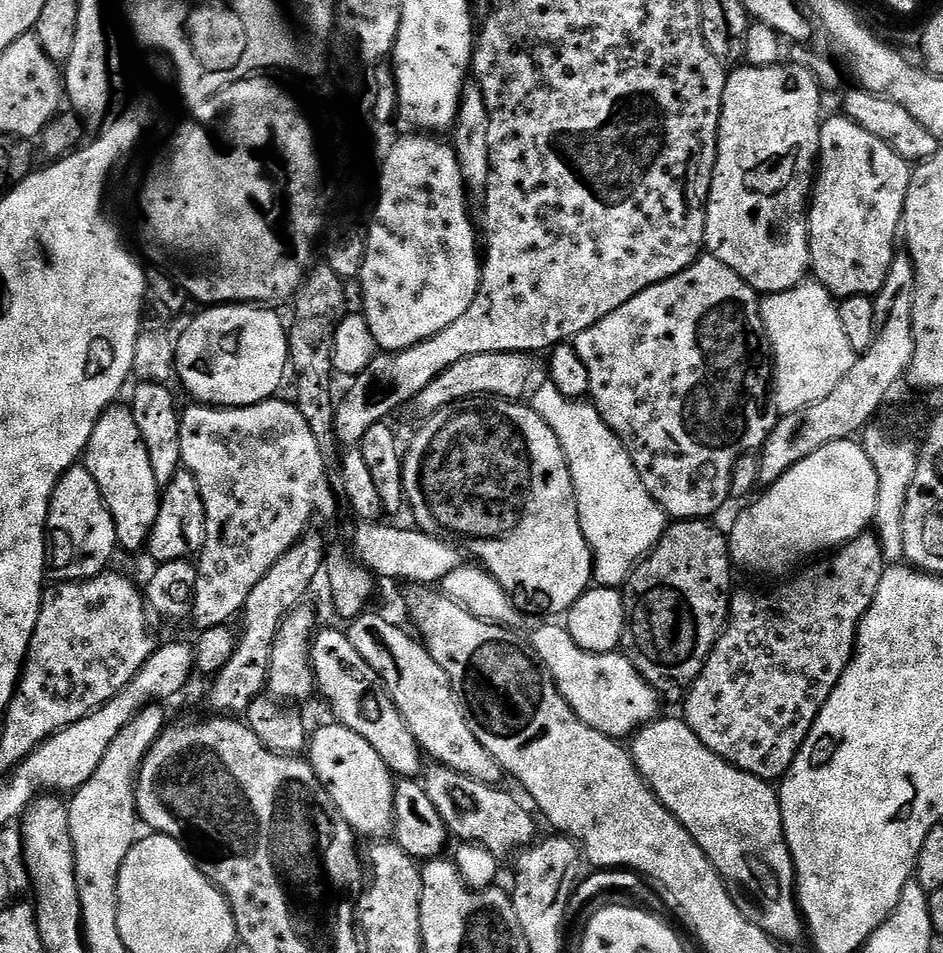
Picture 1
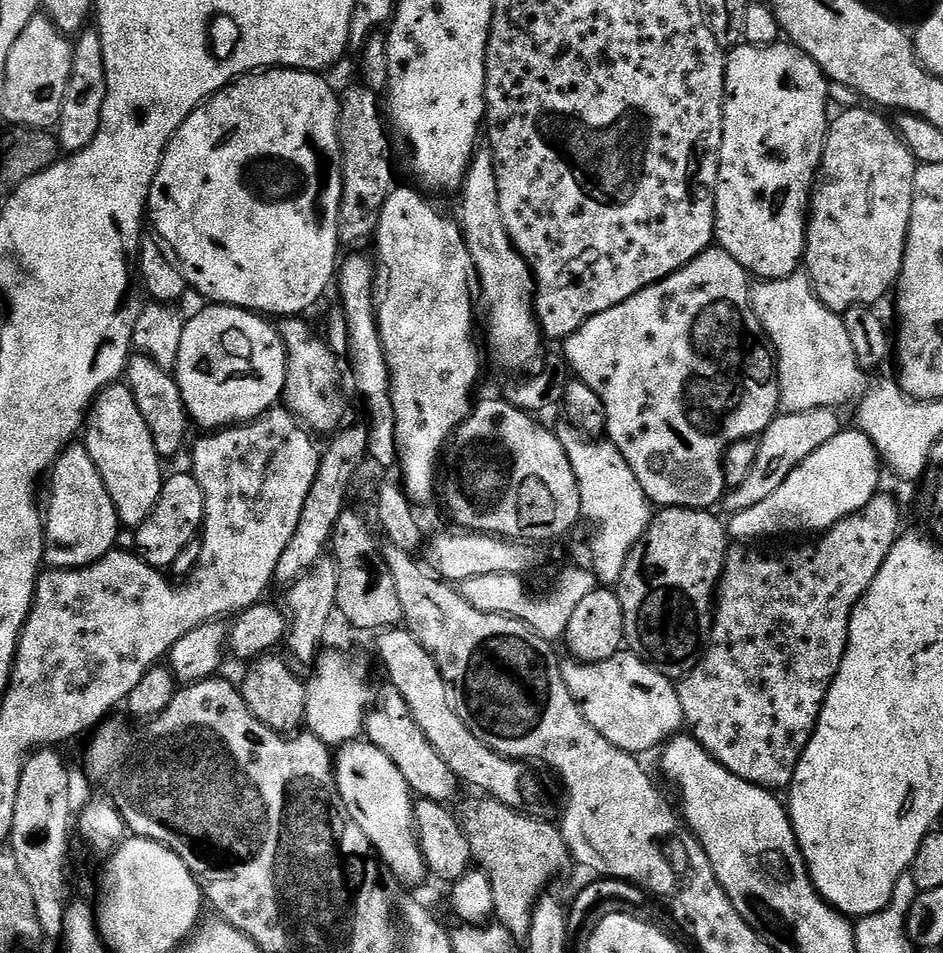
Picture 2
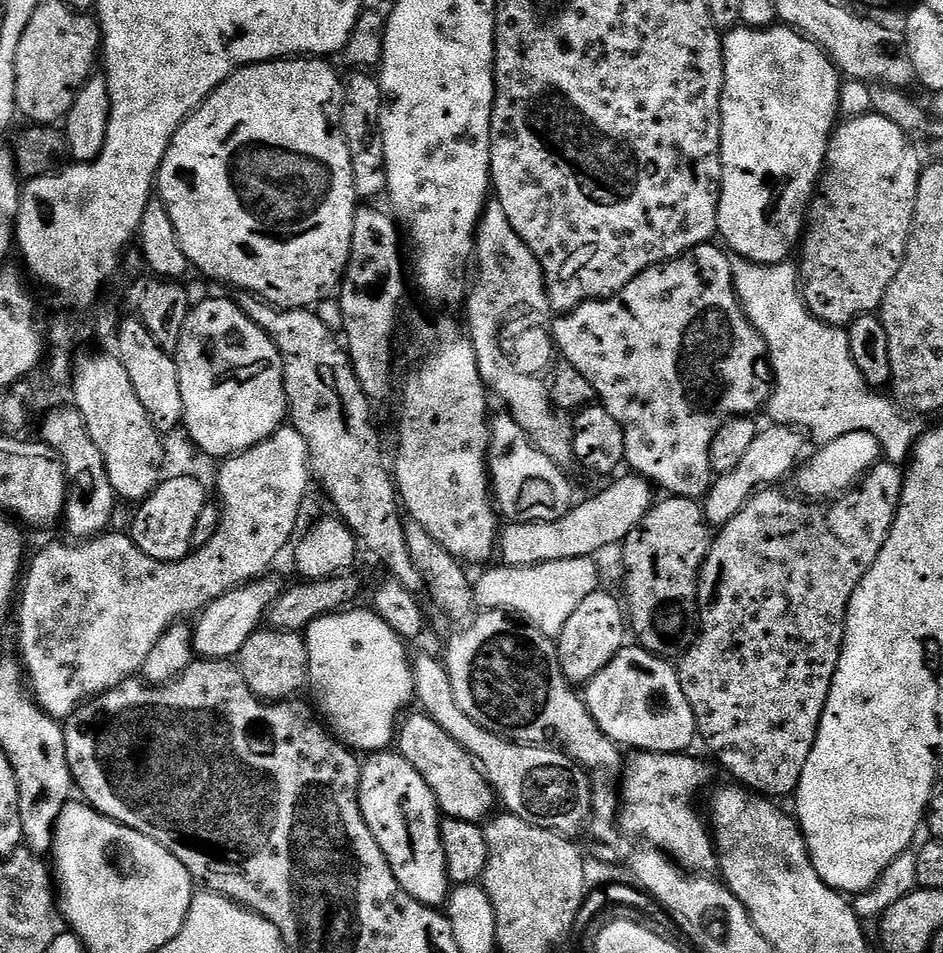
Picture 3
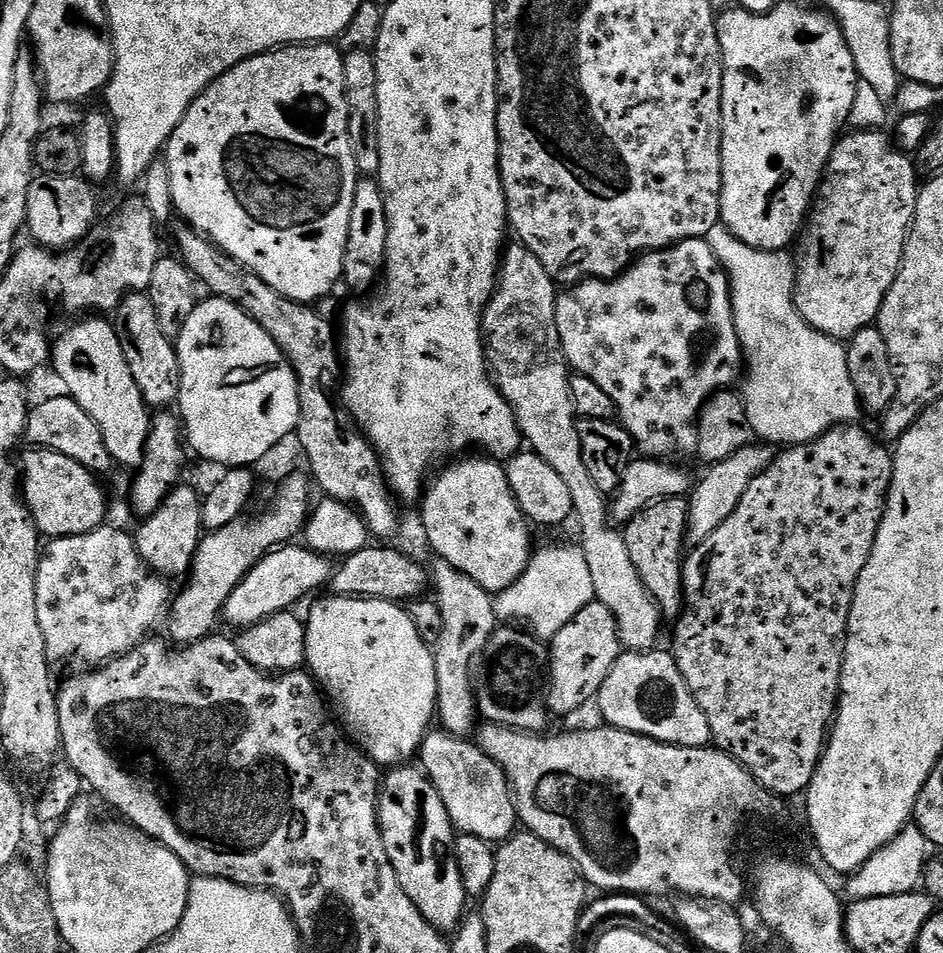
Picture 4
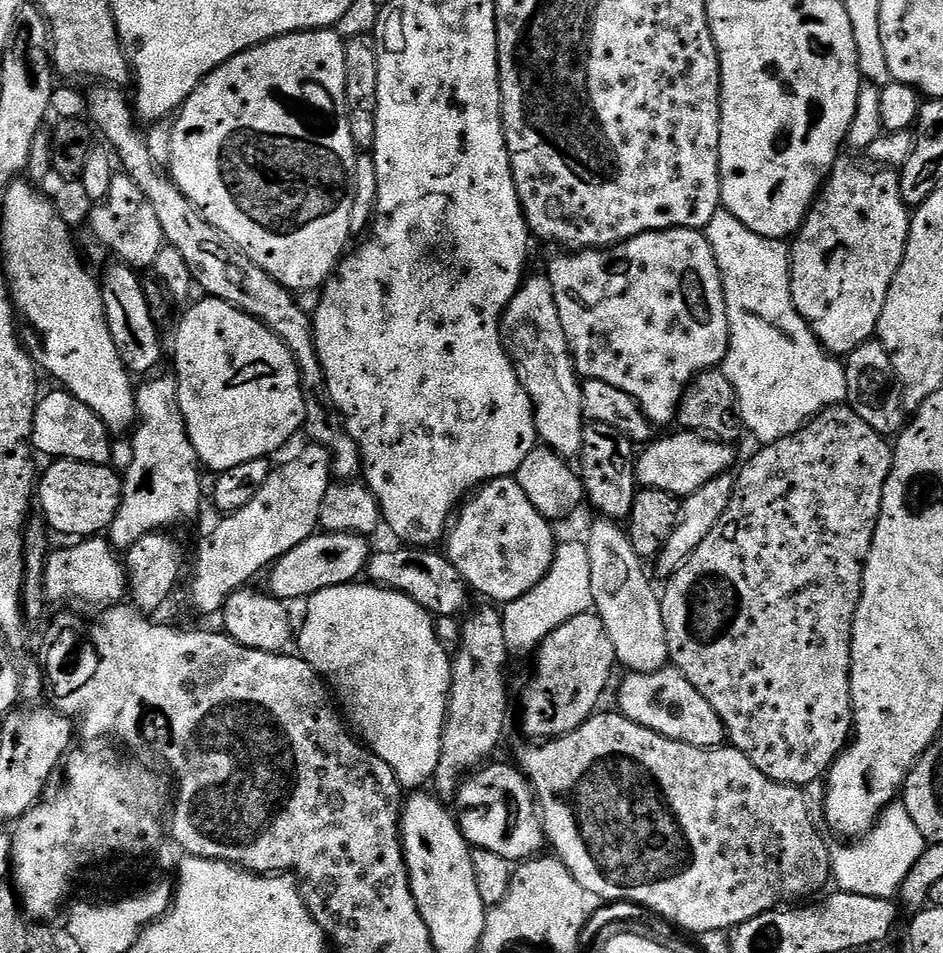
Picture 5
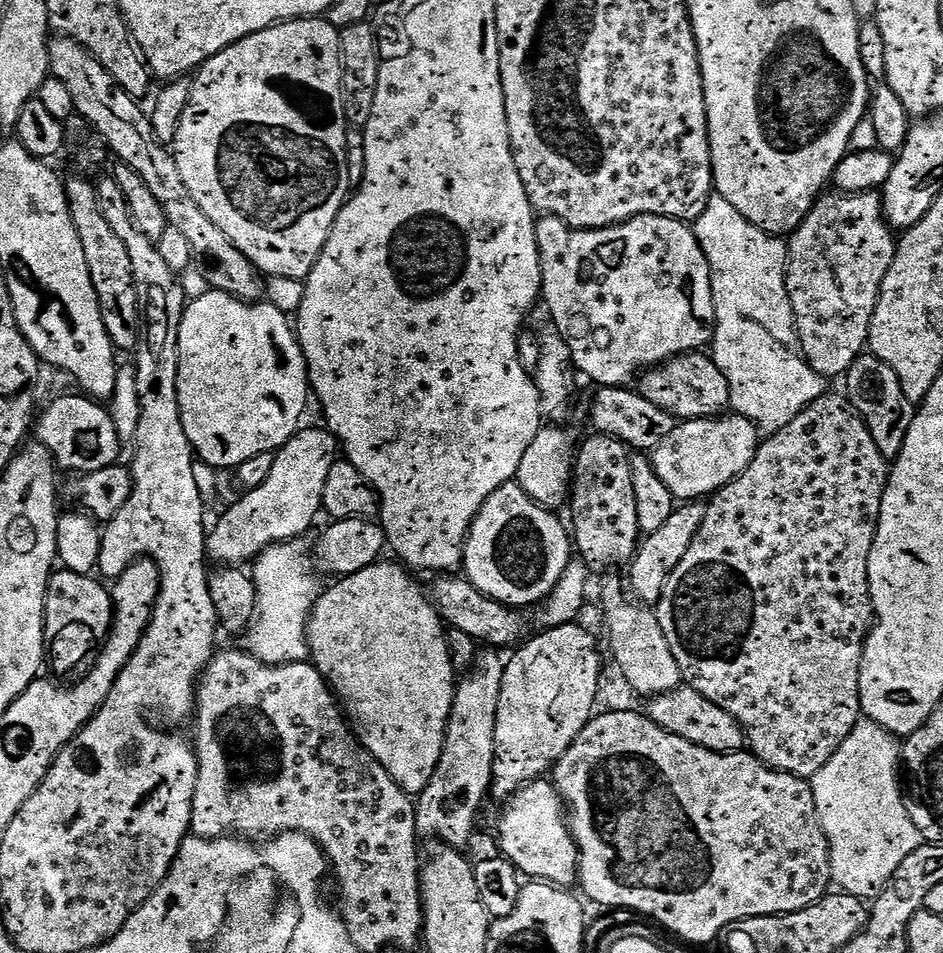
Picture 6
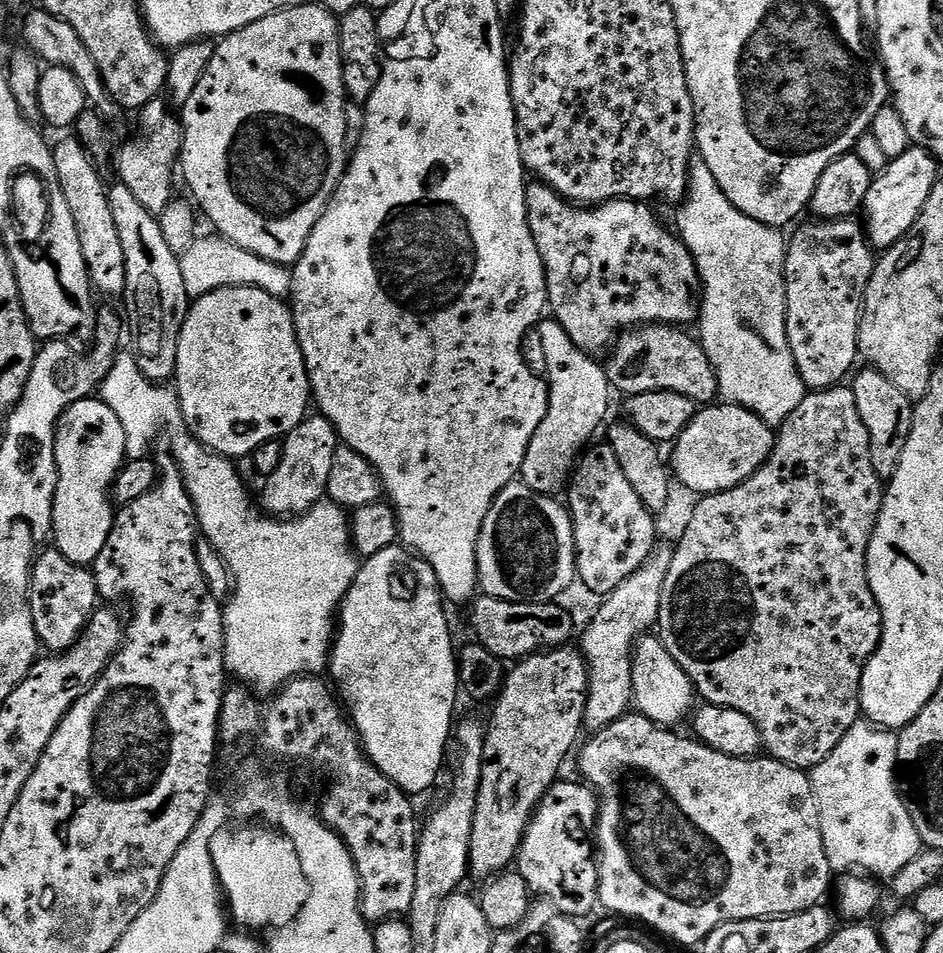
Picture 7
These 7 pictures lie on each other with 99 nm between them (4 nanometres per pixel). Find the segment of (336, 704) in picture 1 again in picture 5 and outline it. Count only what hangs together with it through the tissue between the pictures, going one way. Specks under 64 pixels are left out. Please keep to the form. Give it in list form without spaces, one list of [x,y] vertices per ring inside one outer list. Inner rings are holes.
[[[488,762],[479,770],[473,771],[456,789],[454,797],[454,815],[460,825],[460,832],[464,835],[472,848],[494,850],[494,854],[502,854],[502,858],[513,862],[531,860],[545,851],[544,828],[540,824],[540,814],[532,785],[528,777],[519,767],[511,768],[508,764],[492,764]]]

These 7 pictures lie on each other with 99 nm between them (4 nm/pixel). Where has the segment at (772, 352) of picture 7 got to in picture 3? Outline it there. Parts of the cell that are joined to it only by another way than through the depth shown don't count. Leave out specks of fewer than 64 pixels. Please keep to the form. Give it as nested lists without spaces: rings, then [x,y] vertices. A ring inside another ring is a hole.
[[[736,258],[732,260],[732,285],[740,302],[740,309],[756,327],[768,347],[774,377],[774,391],[766,405],[769,421],[772,424],[787,424],[805,433],[808,431],[816,446],[834,442],[842,438],[842,434],[874,434],[887,463],[903,465],[909,459],[918,439],[915,422],[907,420],[912,418],[905,415],[887,395],[880,396],[884,394],[870,387],[862,378],[862,374],[858,374],[858,366],[854,366],[854,358],[850,354],[847,331],[840,326],[822,323],[808,311],[808,305],[804,303],[799,267],[792,262],[755,264],[753,260]]]

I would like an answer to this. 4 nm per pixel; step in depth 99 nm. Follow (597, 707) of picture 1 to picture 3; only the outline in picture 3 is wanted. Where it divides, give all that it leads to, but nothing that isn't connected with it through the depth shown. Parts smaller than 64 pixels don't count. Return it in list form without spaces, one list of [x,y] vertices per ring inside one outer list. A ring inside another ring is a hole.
[[[625,646],[614,659],[606,665],[593,680],[589,680],[582,692],[582,699],[584,705],[590,710],[590,714],[594,718],[594,722],[602,730],[602,734],[606,734],[617,746],[623,746],[628,750],[635,750],[637,752],[679,752],[681,754],[687,753],[688,748],[693,743],[697,743],[698,737],[696,735],[696,719],[694,718],[694,710],[690,706],[690,702],[686,702],[686,694],[682,694],[682,682],[680,681],[680,673],[675,667],[672,668],[667,659],[655,656],[653,652],[646,651],[645,648],[639,646]]]

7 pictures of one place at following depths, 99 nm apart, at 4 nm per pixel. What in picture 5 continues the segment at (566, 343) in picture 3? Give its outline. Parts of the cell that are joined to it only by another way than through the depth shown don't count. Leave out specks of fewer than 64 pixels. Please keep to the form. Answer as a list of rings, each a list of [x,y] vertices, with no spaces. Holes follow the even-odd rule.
[[[667,228],[661,232],[643,232],[620,244],[614,244],[611,248],[589,248],[582,252],[569,251],[560,255],[564,256],[556,256],[549,262],[546,275],[554,290],[558,318],[562,318],[562,330],[568,339],[568,347],[572,349],[572,361],[576,363],[577,373],[584,380],[610,382],[610,386],[618,386],[618,390],[630,394],[652,425],[668,424],[671,420],[673,423],[678,416],[680,399],[683,398],[689,384],[701,372],[719,369],[728,357],[728,319],[724,287],[720,281],[718,262],[714,262],[714,250],[710,250],[710,242],[704,237],[703,231],[695,228]]]

